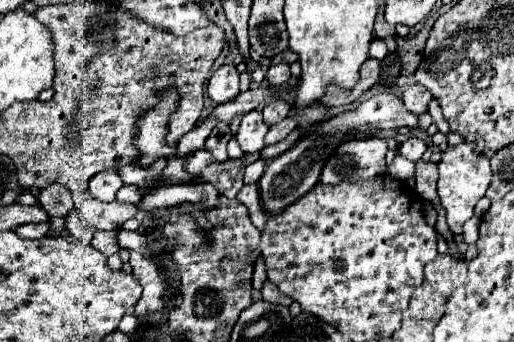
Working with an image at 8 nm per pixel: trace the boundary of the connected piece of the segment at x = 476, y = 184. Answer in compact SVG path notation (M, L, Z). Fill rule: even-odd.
M464 142L460 146L448 146L448 150L442 152L442 162L438 164L438 170L440 170L438 196L446 210L446 222L454 234L462 234L464 222L474 216L474 206L490 186L492 180L490 162L486 160L486 156L482 156L470 144Z

